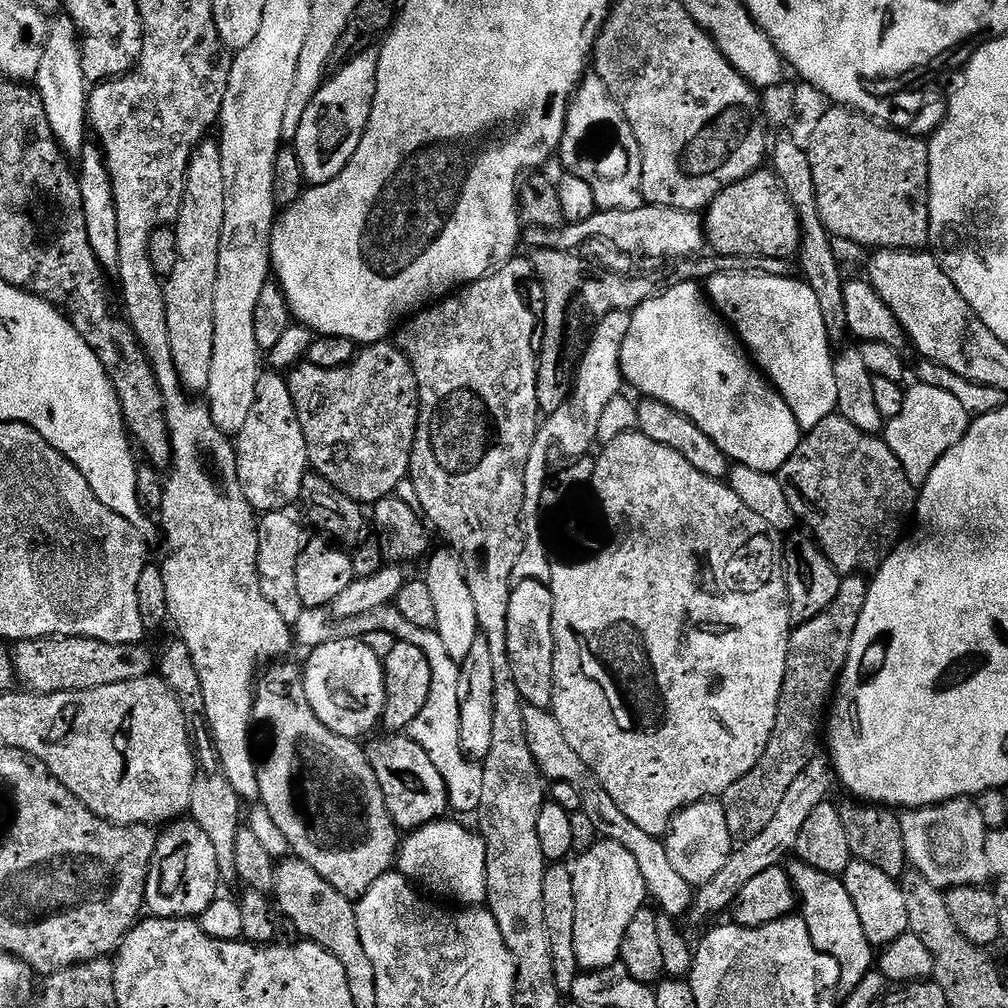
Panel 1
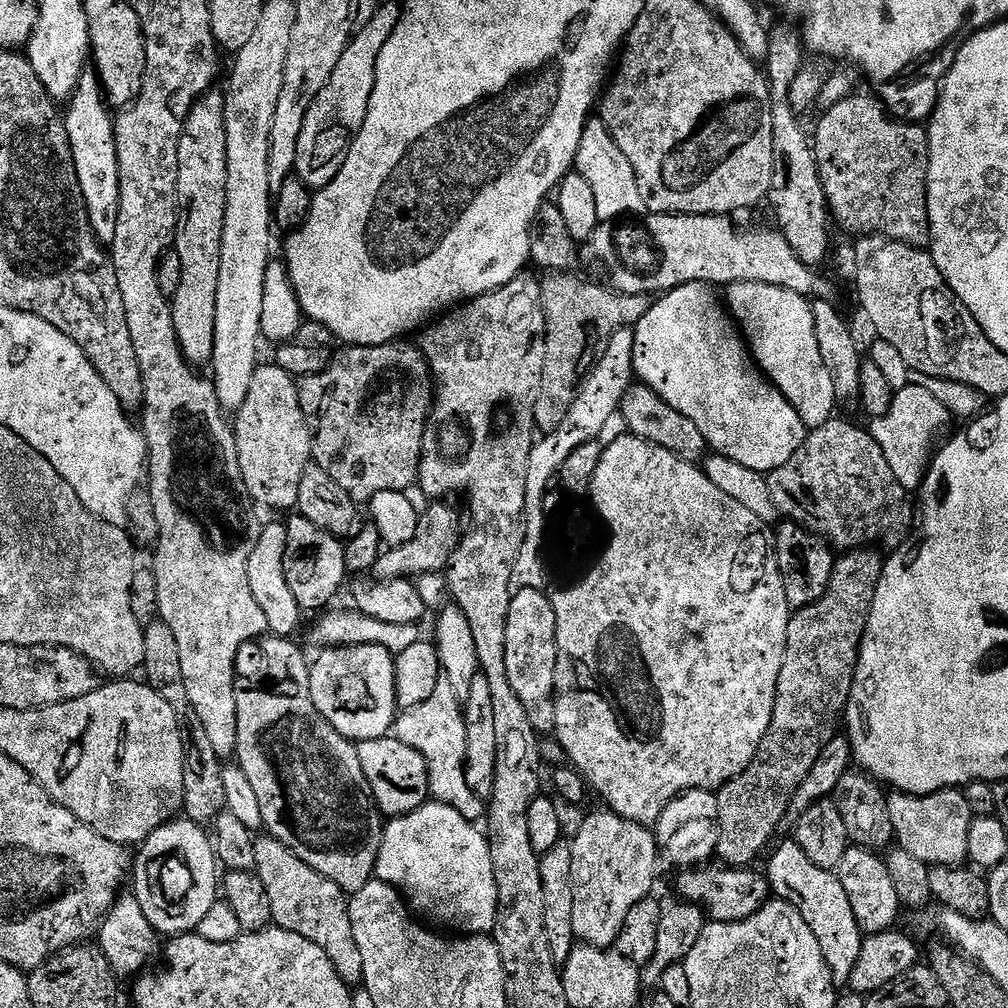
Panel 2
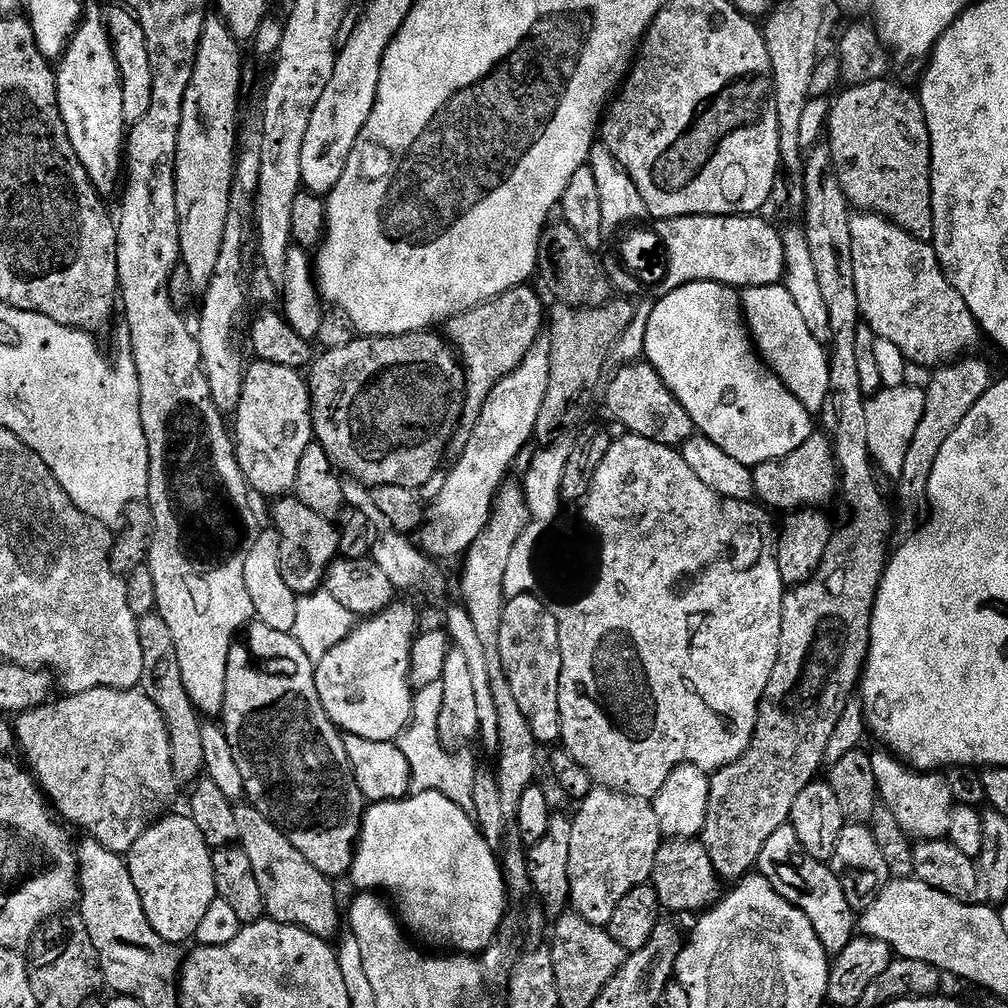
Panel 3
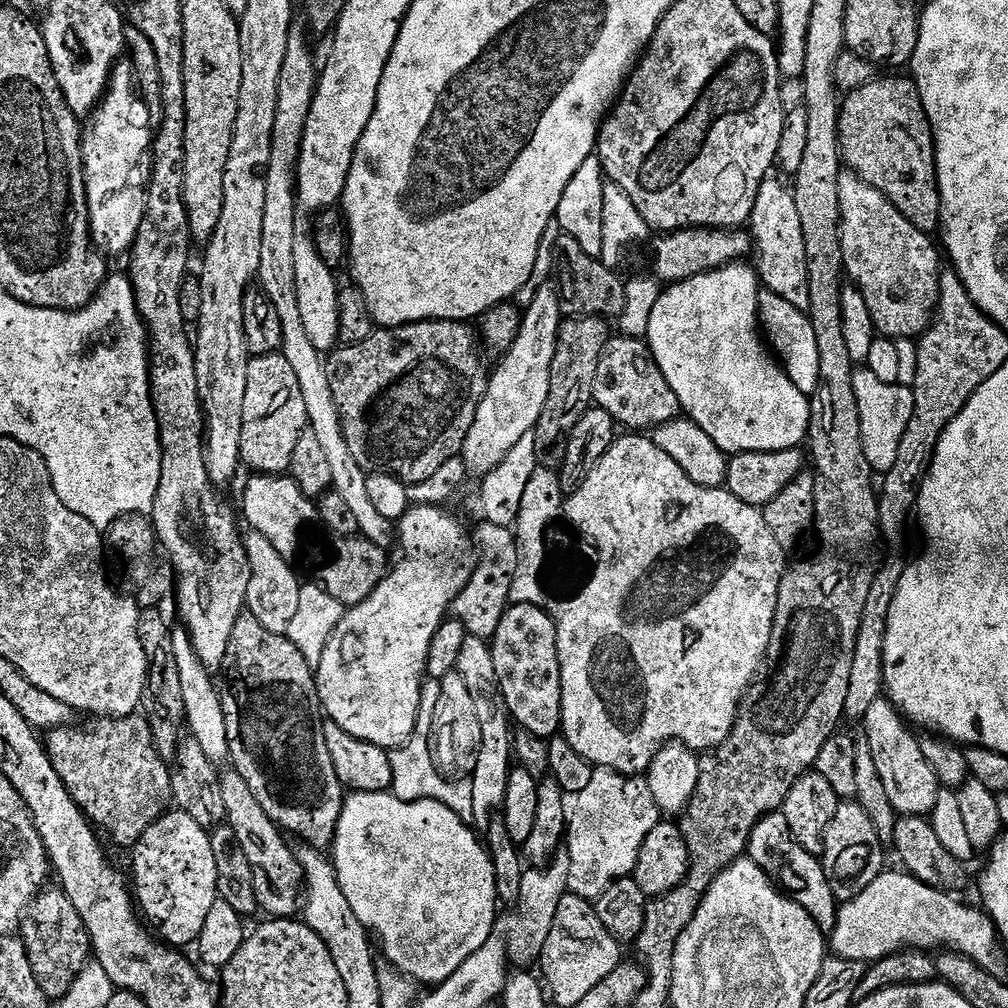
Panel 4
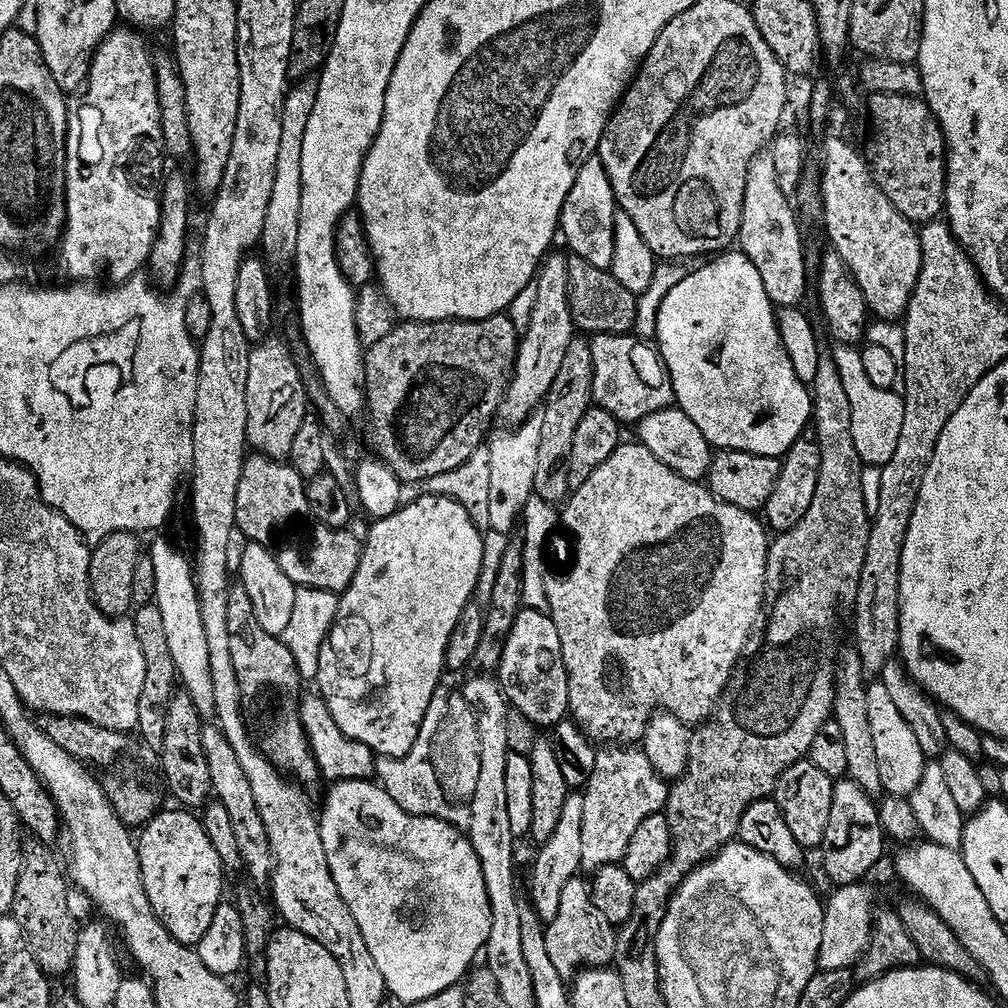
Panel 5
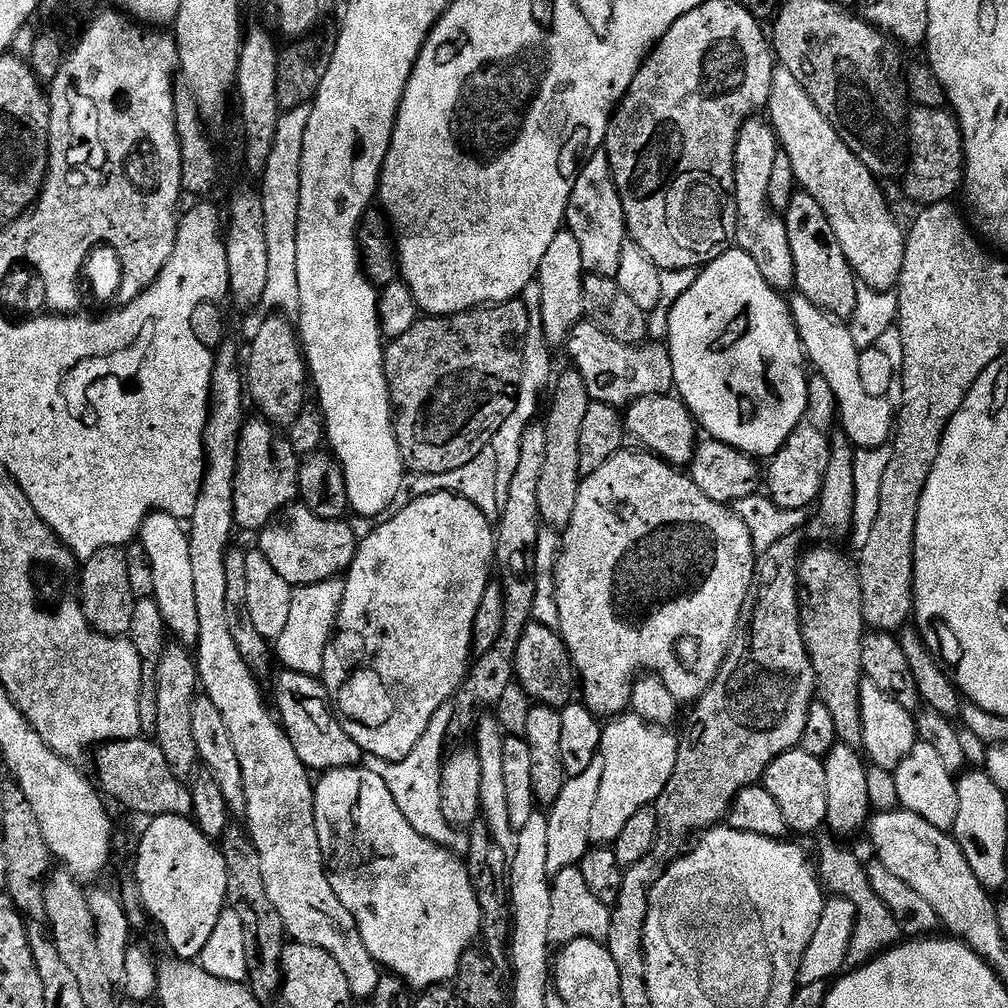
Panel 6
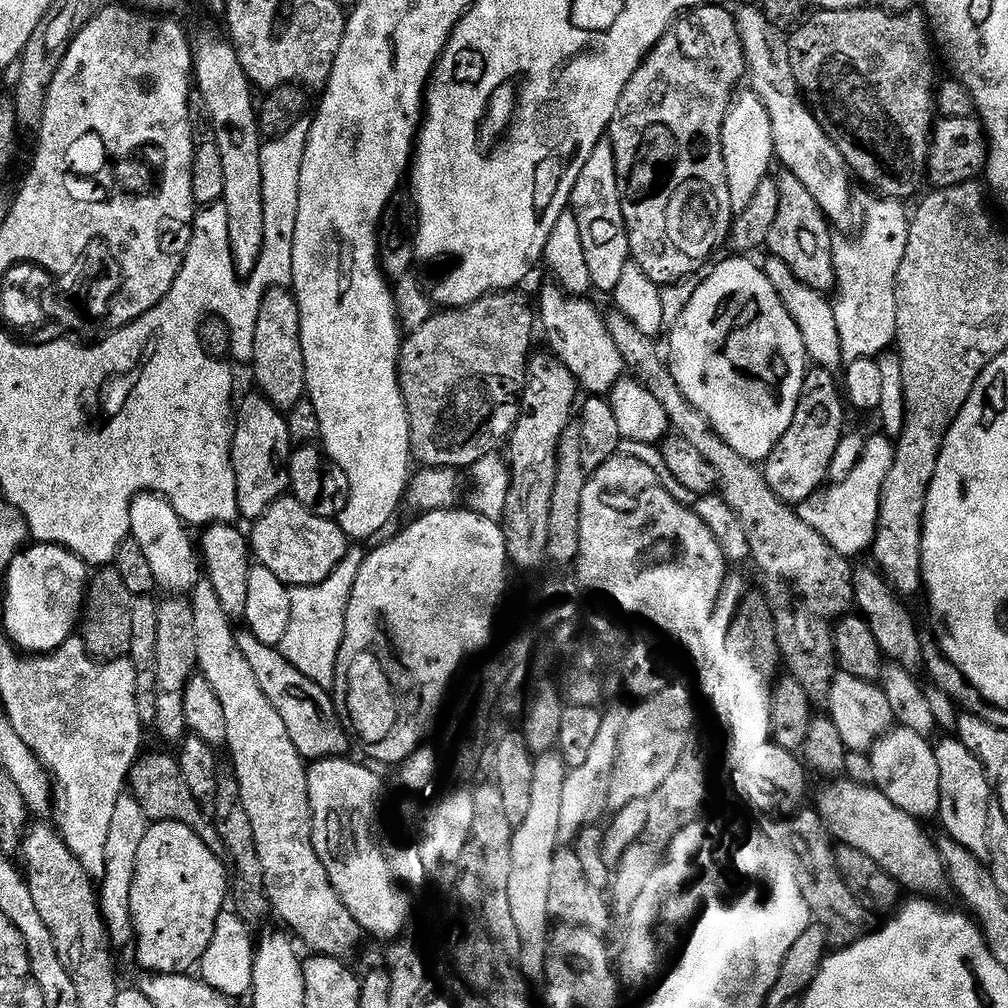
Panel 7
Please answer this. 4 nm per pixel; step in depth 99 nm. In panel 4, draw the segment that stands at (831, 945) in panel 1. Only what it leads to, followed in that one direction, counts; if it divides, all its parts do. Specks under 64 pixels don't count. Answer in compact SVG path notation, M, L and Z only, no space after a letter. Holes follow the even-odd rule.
M783 811L772 812L769 816L763 816L758 822L758 826L752 831L752 837L748 843L747 855L761 868L768 876L787 895L791 896L794 902L798 902L798 906L802 906L806 910L806 914L810 914L810 918L814 918L814 922L825 934L830 934L836 925L836 914L838 911L838 901L834 890L828 881L828 875L824 869L821 857L810 854L797 842L794 834L790 830L790 822L786 822Z

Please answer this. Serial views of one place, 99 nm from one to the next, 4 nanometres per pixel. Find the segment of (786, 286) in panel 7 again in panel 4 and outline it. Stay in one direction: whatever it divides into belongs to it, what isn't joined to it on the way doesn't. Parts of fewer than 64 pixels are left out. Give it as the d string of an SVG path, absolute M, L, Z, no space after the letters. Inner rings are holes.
M867 366L853 371L854 398L858 398L858 414L862 426L862 450L866 450L866 462L870 462L873 473L887 474L898 462L898 446L902 446L902 434L910 426L914 414L914 394L912 388L903 383L887 384L874 378Z

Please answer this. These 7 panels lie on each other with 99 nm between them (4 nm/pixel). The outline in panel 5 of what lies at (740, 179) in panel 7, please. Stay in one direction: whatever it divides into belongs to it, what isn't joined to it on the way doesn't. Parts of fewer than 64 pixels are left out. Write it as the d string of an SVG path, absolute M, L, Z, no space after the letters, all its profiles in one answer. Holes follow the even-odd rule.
M765 150L754 157L746 178L746 198L742 226L738 237L739 251L762 274L762 286L777 309L800 308L808 292L808 264L804 261L804 236L800 233L801 217L793 201L778 186L774 158Z

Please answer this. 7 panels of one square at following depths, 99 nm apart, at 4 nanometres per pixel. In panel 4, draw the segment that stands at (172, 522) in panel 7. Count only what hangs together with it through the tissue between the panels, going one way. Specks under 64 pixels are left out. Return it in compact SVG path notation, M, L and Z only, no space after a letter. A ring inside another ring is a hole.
M176 626L172 629L172 645L174 646L174 658L178 661L178 670L182 674L182 700L184 702L184 718L186 728L190 731L191 739L202 746L206 758L217 766L224 766L229 763L228 739L226 738L226 714L224 713L224 701L221 689L216 689L212 681L213 673L206 666L202 666L202 658L192 645L192 639L188 637L188 630L183 626Z

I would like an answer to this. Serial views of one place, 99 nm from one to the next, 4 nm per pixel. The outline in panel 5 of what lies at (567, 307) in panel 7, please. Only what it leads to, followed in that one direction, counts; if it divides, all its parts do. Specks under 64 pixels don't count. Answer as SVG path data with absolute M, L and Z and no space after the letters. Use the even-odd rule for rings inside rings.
M635 335L591 337L592 358L594 360L594 382L592 398L599 407L604 408L621 425L639 425L650 414L666 410L676 404L676 395L668 368L660 358L660 353L651 343Z

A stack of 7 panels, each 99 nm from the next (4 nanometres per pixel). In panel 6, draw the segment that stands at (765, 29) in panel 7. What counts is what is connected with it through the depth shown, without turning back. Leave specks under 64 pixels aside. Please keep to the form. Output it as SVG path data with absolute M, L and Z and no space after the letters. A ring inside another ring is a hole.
M777 67L772 74L772 89L768 98L767 115L779 147L790 158L790 166L794 166L797 185L807 195L822 206L826 218L830 222L830 230L834 230L834 238L838 238L838 246L842 246L842 254L846 254L846 262L856 273L857 281L863 287L872 288L876 292L892 292L899 285L902 266L904 265L905 229L896 225L888 204L884 201L884 192L879 188L877 177L872 175L866 166L852 153L850 146L842 142L839 132L814 106L810 94L802 90L798 78L790 74L790 70Z

